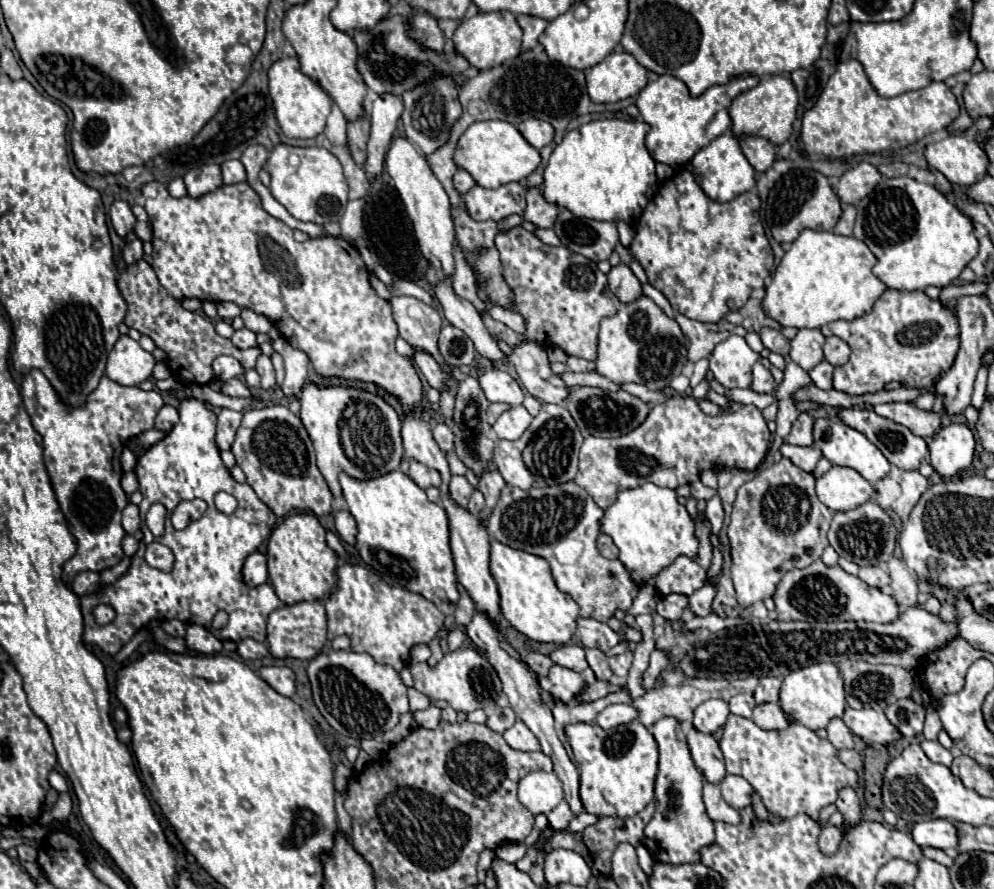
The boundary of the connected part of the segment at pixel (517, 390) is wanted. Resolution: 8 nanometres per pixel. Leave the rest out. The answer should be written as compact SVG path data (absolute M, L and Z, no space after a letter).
M494 368L494 370L482 372L478 382L490 402L504 402L510 406L520 406L524 400L524 392L520 384L504 370Z

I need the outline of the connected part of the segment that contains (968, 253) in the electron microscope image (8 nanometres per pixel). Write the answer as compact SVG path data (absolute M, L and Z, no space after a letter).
M900 176L888 178L888 188L876 188L872 194L858 202L858 216L854 226L854 236L862 240L878 258L872 272L888 286L896 290L924 290L926 286L944 288L952 284L968 262L978 254L978 240L974 236L972 218L960 212L944 194L934 186L916 182L914 178Z

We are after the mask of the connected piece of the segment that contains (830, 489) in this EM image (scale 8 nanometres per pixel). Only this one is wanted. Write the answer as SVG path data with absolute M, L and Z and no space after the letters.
M832 466L826 474L816 478L816 494L832 512L852 510L872 500L874 492L868 480L846 466Z

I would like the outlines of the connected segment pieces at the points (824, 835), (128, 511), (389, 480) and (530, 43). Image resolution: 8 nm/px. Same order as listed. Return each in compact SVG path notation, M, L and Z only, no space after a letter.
M834 824L822 826L820 836L818 836L818 846L820 846L820 850L822 850L824 854L834 854L836 848L838 848L838 844L840 844L840 840L842 840L842 836L844 836L844 832L842 832L838 826L834 826Z
M132 502L124 508L122 512L122 526L126 530L126 534L134 534L140 526L140 516L138 516L138 506L134 506Z
M392 470L368 482L360 482L348 474L340 474L342 496L356 520L356 550L360 558L398 582L410 592L422 594L434 604L458 602L456 574L448 544L448 518L440 504L428 502L426 492L400 470Z
M522 14L522 16L516 16L518 24L522 26L524 30L524 38L522 38L522 46L524 48L534 48L538 44L538 36L546 30L548 26L548 20L544 18L536 18L536 16L528 16L528 14Z

